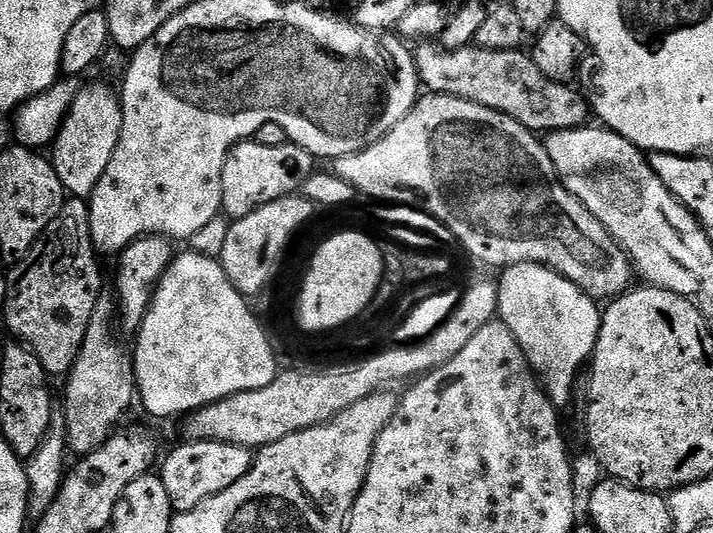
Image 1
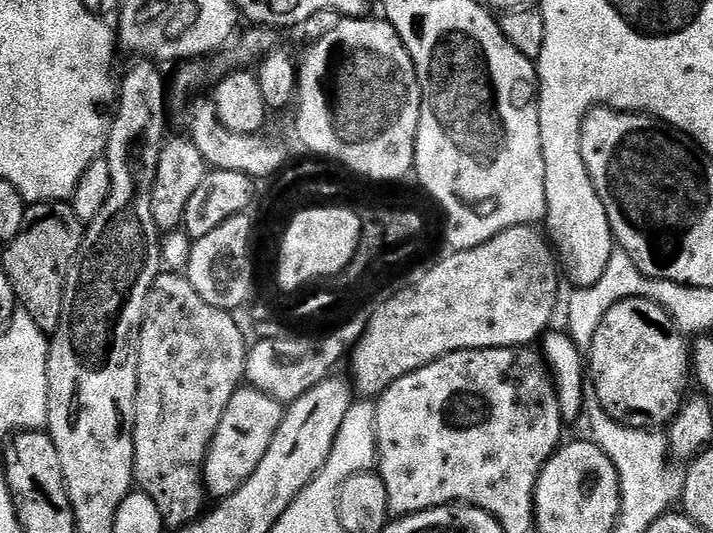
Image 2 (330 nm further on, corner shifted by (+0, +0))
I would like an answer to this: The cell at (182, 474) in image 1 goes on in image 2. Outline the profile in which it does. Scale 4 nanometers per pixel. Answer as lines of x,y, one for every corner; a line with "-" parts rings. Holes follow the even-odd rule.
237,388
230,398
230,406
226,406
222,414
222,422
218,422
218,430
214,430
214,438
204,459
204,491
211,499
213,496
213,501
219,502
234,494
246,478
258,470
258,462
262,462
266,450
270,450
270,442
274,442
278,426
282,426
284,409
285,405
256,388

